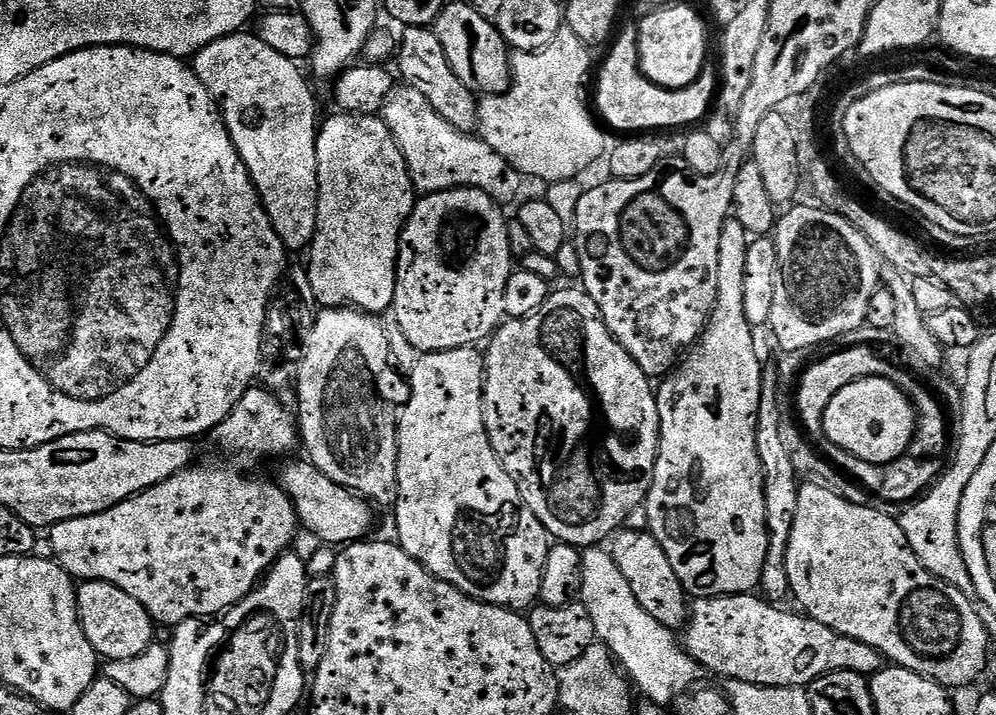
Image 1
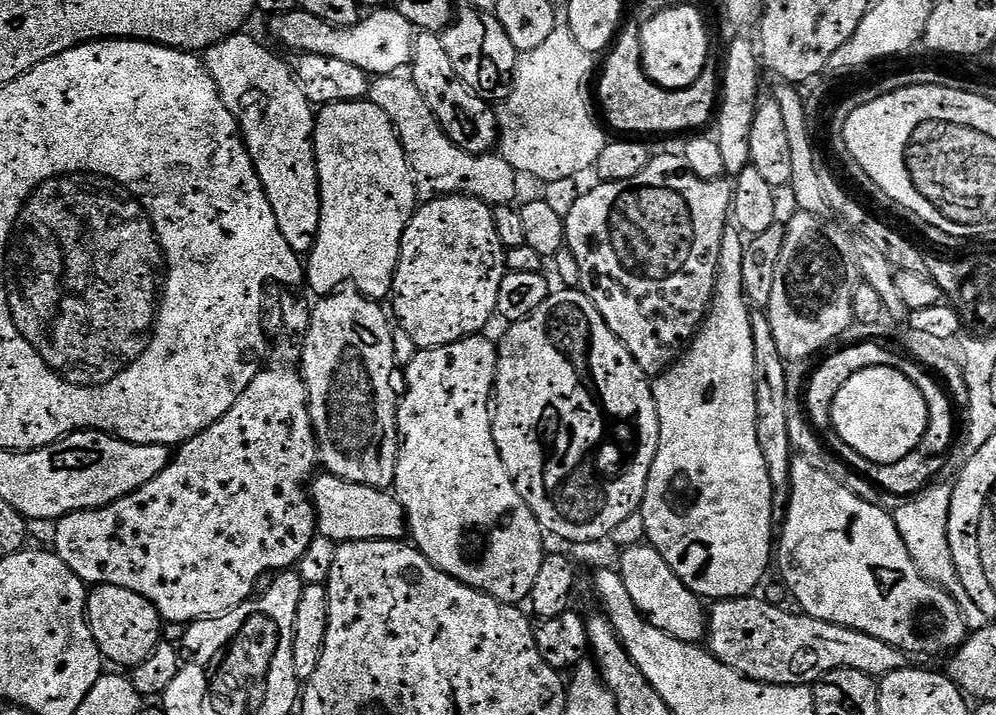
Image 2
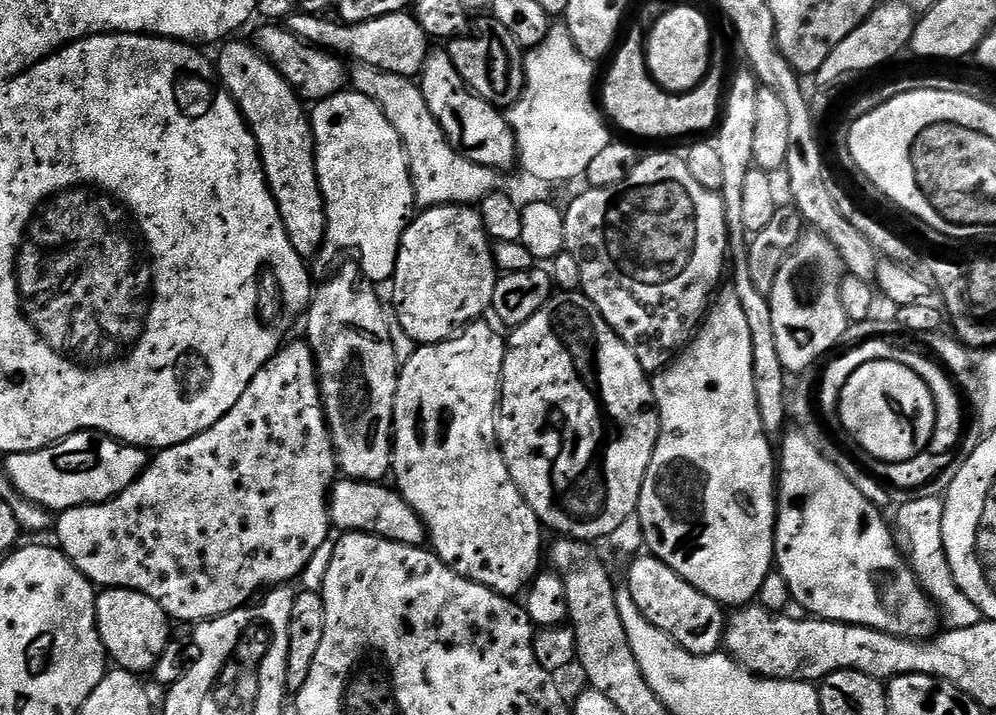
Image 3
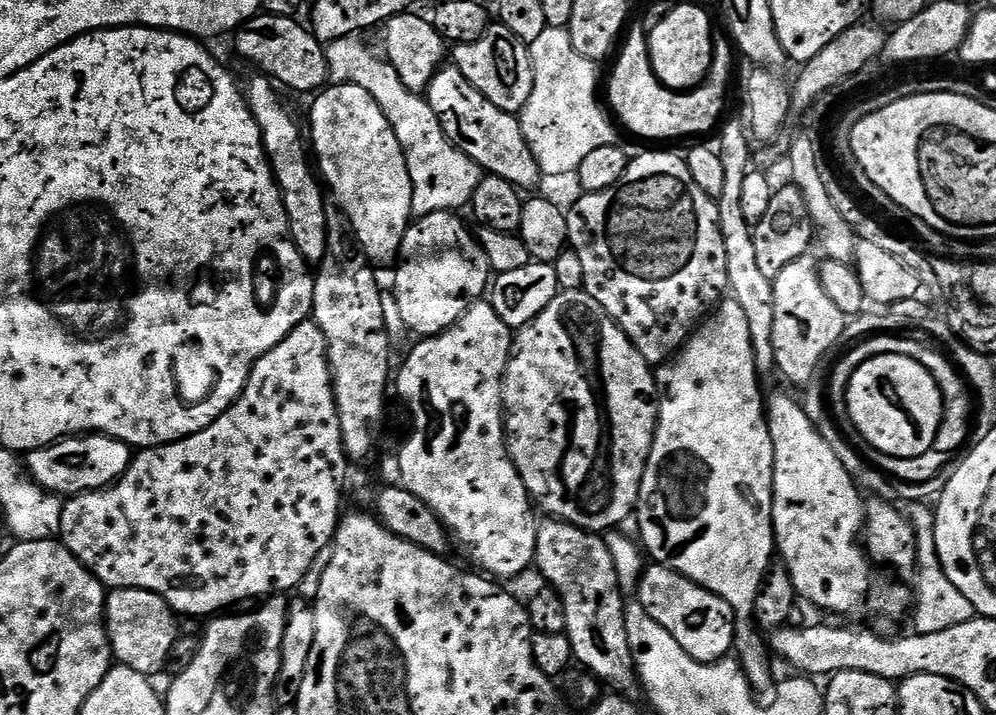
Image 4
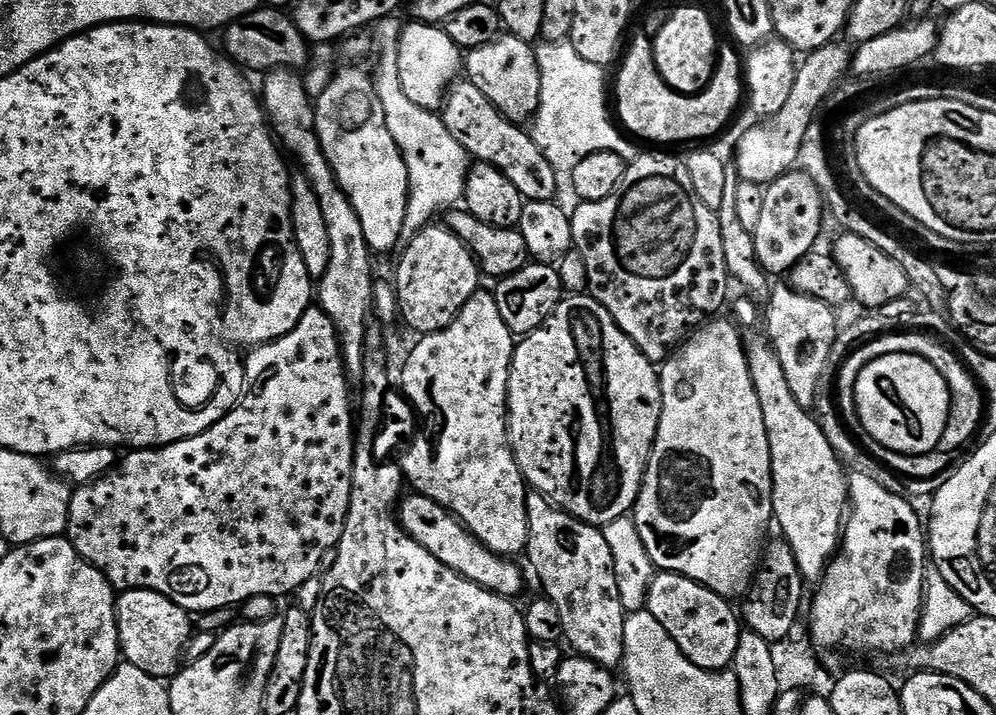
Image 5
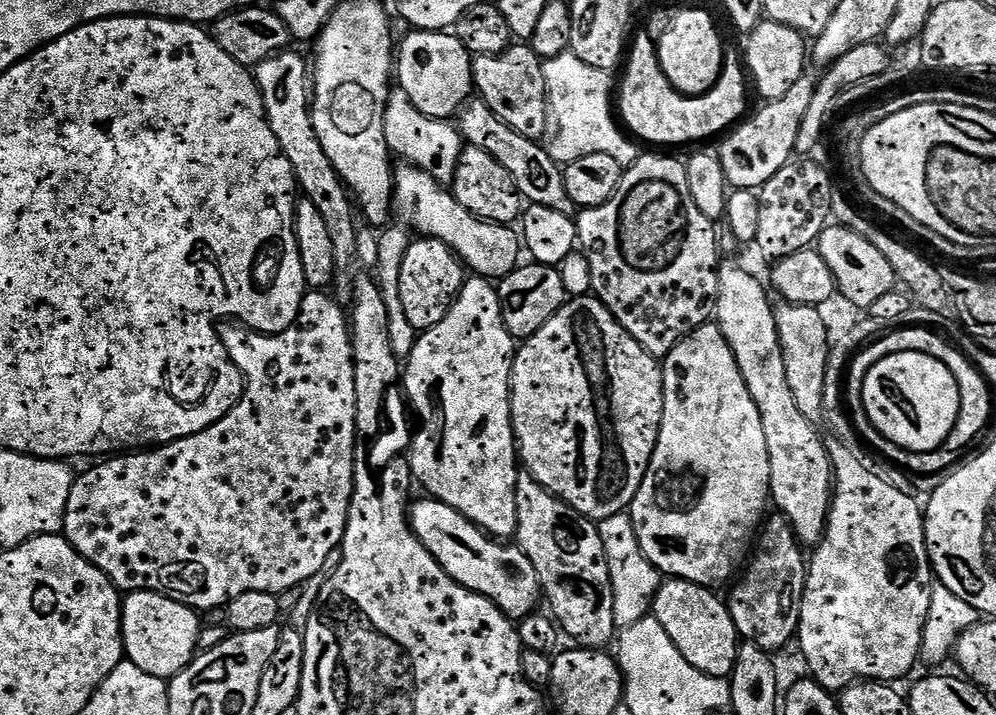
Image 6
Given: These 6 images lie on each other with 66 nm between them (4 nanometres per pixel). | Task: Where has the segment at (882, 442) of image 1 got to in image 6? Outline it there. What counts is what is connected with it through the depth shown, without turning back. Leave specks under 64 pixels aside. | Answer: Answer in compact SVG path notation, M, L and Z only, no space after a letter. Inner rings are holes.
M915 350L884 356L865 374L862 391L868 421L891 444L897 444L908 452L934 452L947 445L950 430L954 430L954 422L958 418L960 391L954 374L950 374L950 370L938 362L938 358L930 358L930 354Z

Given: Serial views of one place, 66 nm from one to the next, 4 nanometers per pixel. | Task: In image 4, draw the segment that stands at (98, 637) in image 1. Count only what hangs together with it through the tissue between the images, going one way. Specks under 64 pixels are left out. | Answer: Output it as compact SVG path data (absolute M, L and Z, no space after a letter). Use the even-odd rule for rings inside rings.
M118 588L109 591L104 602L104 622L108 625L113 657L123 667L149 678L156 678L168 667L170 650L178 635L176 620L178 616L172 607L158 594L146 590Z

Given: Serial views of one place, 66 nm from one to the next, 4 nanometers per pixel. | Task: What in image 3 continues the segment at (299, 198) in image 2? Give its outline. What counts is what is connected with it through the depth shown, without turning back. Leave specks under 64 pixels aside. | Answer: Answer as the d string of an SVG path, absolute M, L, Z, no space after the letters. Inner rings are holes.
M235 40L228 42L233 44L225 43L219 49L220 57L215 57L219 83L234 98L245 124L256 135L268 188L282 214L282 226L290 238L290 246L302 257L319 257L326 244L328 223L316 173L316 141L312 138L309 113L306 108L304 112L305 105L297 89L286 82L283 74L257 48Z

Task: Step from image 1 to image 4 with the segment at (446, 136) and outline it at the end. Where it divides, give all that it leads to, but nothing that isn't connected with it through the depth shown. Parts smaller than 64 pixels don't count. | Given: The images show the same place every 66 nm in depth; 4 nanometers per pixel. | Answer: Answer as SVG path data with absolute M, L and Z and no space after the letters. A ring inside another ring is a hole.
M351 35L327 43L328 84L360 86L378 102L407 158L412 184L411 210L415 219L467 207L483 180L483 169L449 142L427 99L410 91L392 64L378 54L378 57L372 54L360 39L359 35Z

